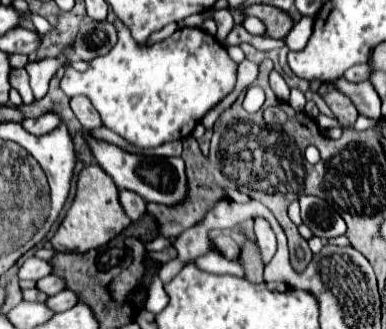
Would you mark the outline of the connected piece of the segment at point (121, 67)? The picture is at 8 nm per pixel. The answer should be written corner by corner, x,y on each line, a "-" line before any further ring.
120,18
114,20
114,26
118,30
116,46
106,56
98,56
96,60
92,60
86,72
76,72
72,66
68,66
60,88
66,96
88,96
92,106
98,110
102,124
128,140
132,146
146,150
158,148
164,142
188,138
194,126
208,114
208,110
212,110
234,90
238,64
228,56
226,48
210,32
202,28
178,28
166,40
160,40
152,46
142,46
132,38
130,28

